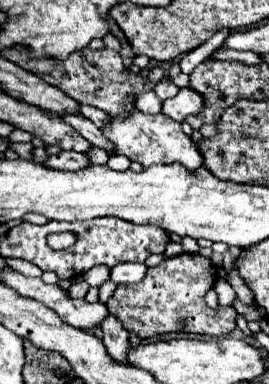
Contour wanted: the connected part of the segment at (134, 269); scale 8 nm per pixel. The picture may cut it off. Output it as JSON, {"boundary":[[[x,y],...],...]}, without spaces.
{"boundary":[[[118,264],[114,266],[114,270],[110,272],[110,278],[116,284],[126,284],[126,282],[138,282],[142,276],[146,274],[146,264]]]}

